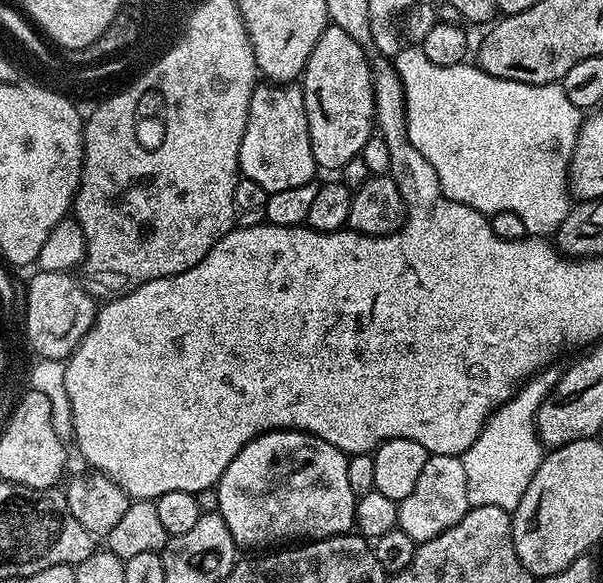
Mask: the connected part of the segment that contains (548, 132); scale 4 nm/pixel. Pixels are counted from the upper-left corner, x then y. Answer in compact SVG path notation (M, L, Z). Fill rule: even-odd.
M418 45L403 46L402 50L393 56L392 62L404 85L408 141L412 141L412 145L416 145L416 149L420 149L420 153L426 158L428 165L432 165L432 169L436 169L438 184L443 193L452 201L460 201L460 205L468 205L487 217L496 213L516 213L516 217L520 217L520 221L524 221L527 236L553 236L572 206L572 192L569 188L570 162L572 161L572 153L576 149L576 141L584 118L580 108L572 105L572 101L568 101L568 93L564 93L561 82L528 85L520 81L504 81L500 77L492 77L488 73L484 73L481 67L470 61L447 67L432 65L432 61L428 61L428 57Z

